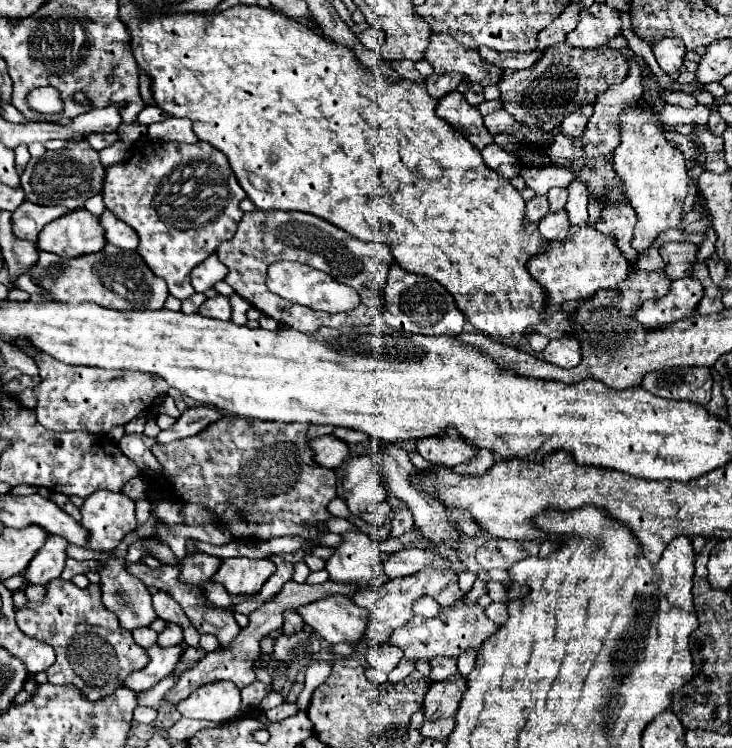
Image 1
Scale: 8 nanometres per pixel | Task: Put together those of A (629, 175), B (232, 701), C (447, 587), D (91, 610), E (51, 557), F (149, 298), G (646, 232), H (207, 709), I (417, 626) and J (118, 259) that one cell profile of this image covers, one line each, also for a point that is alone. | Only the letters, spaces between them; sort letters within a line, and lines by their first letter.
A G
B H
C
D
E
F J
I

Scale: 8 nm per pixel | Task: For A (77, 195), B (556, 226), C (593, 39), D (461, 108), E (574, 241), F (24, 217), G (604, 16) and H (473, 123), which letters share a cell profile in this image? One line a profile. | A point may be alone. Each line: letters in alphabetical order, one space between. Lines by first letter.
A
B
C G
D H
E
F

